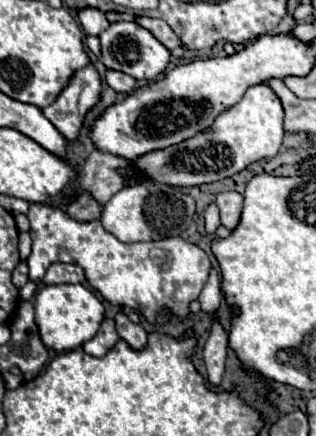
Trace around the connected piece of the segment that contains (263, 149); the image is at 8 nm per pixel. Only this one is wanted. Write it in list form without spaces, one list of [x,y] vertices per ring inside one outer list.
[[[253,85],[245,91],[237,105],[219,113],[209,129],[181,141],[179,145],[149,151],[135,161],[129,161],[125,167],[119,167],[117,171],[125,177],[127,185],[135,185],[139,181],[173,187],[215,183],[243,171],[259,159],[277,155],[283,135],[283,107],[279,99],[275,99],[275,93],[267,85]]]

